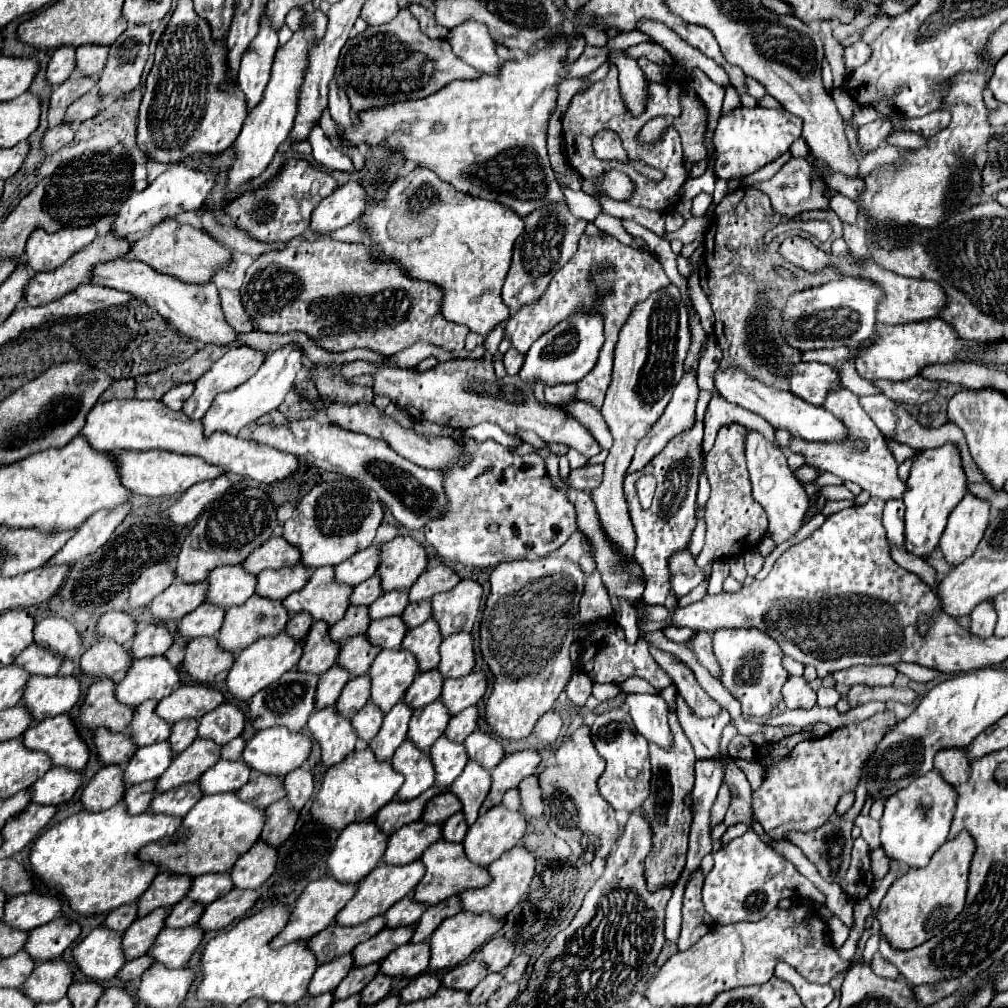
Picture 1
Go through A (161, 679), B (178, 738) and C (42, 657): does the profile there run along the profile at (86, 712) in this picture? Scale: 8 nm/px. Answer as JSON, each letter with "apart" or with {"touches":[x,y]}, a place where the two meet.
{"A":{"touches":[119,701]},"B":"apart","C":"apart"}

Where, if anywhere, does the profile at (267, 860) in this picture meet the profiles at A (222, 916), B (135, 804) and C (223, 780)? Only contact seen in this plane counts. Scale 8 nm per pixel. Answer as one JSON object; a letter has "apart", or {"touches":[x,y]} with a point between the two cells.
{"A":{"touches":[245,889]},"B":"apart","C":"apart"}

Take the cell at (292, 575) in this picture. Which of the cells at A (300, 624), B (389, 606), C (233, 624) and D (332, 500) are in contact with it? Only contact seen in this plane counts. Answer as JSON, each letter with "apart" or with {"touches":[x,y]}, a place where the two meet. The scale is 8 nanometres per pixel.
{"A":"apart","B":"apart","C":{"touches":[267,597]},"D":{"touches":[304,566]}}

